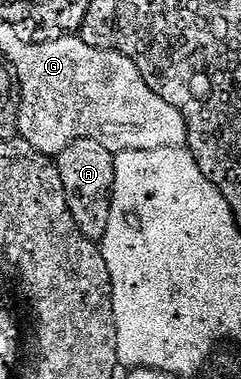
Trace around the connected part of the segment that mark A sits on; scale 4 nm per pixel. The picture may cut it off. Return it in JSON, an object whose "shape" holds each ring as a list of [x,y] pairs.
{"shape":[[[73,140],[55,157],[59,178],[63,182],[65,201],[75,226],[87,239],[97,242],[105,233],[109,217],[109,197],[113,191],[114,153],[94,140]]]}

